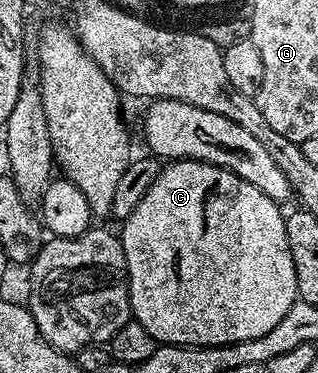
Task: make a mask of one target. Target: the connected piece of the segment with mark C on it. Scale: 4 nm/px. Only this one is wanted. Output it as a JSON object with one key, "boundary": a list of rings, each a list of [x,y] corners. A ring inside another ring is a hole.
{"boundary":[[[174,160],[166,163],[147,190],[147,194],[143,194],[139,206],[135,206],[135,210],[131,210],[129,217],[120,225],[119,239],[127,262],[129,310],[132,319],[138,320],[143,330],[147,330],[147,334],[151,334],[151,338],[155,338],[158,344],[219,346],[263,338],[263,334],[268,334],[299,299],[295,262],[291,262],[291,250],[285,229],[286,213],[281,212],[281,208],[282,205],[278,201],[267,198],[263,190],[251,186],[251,182],[243,182],[243,178],[239,178],[239,174],[231,174],[231,170],[223,170],[219,166],[198,160]]]}

